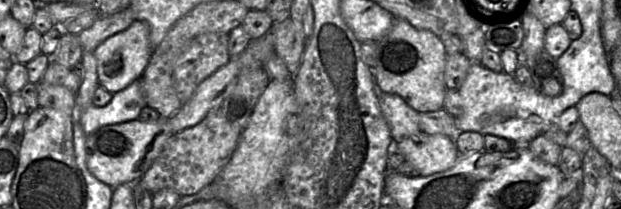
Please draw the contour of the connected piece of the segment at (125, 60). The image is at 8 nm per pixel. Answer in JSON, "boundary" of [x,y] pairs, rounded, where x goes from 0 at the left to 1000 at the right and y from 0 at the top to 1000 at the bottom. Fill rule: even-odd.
{"boundary":[[[216,100],[206,134],[174,177],[151,244],[159,411],[185,450],[229,368],[246,230],[242,211],[242,124],[235,100]]]}

